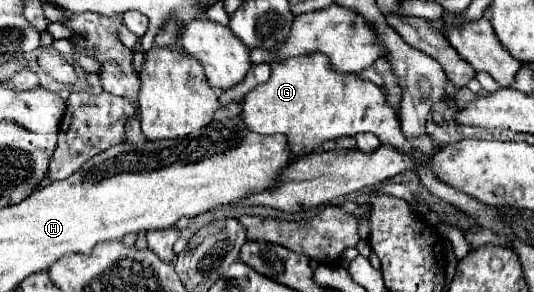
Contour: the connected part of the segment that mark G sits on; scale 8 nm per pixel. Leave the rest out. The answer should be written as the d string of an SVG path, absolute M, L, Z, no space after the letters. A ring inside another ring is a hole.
M312 53L306 57L292 57L290 61L272 61L270 67L270 79L250 91L242 103L242 119L250 131L264 135L284 133L294 155L308 155L328 139L364 131L372 131L382 143L392 143L402 151L414 147L414 141L402 137L398 113L386 101L384 91L368 79L330 69L326 55Z

